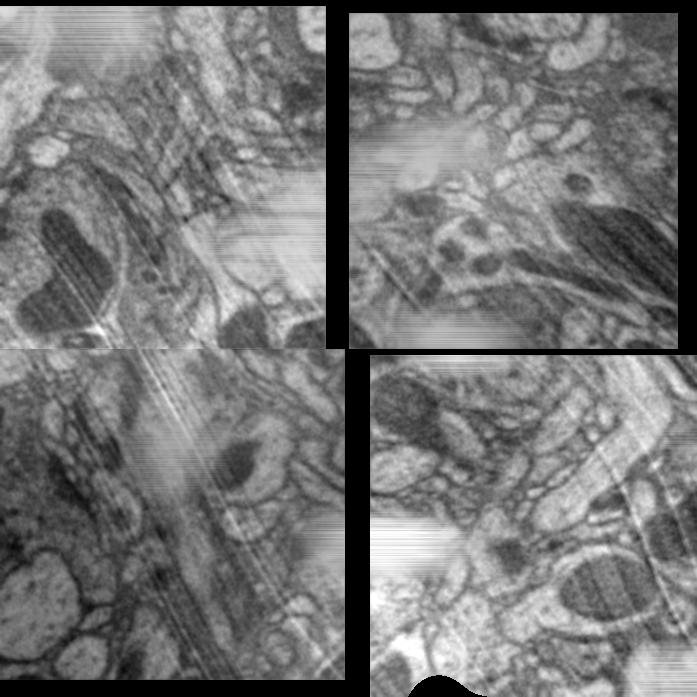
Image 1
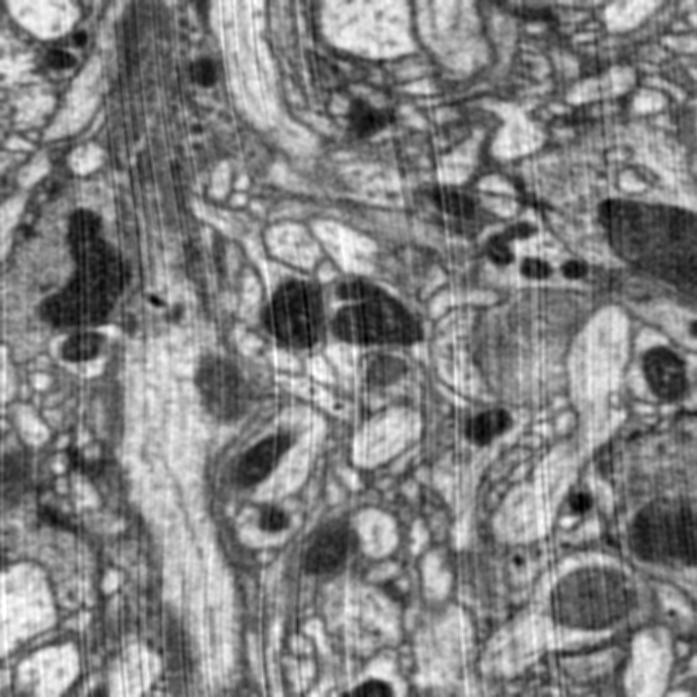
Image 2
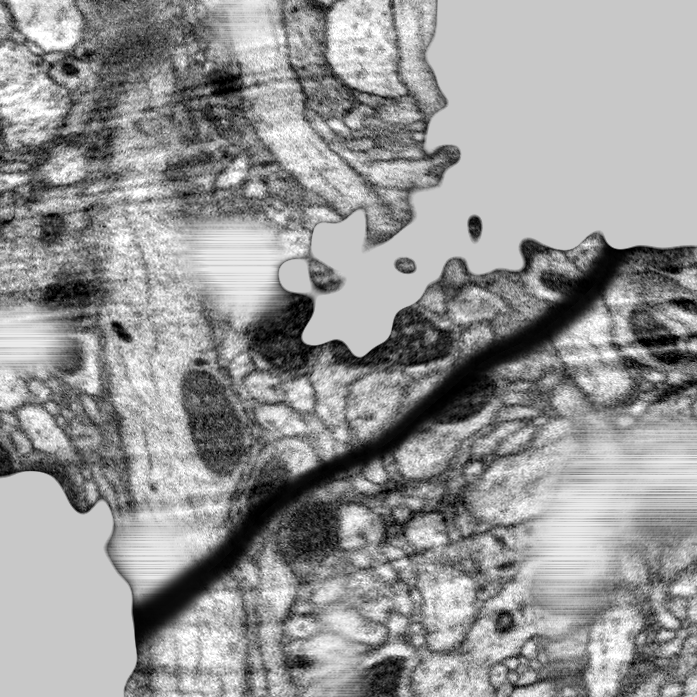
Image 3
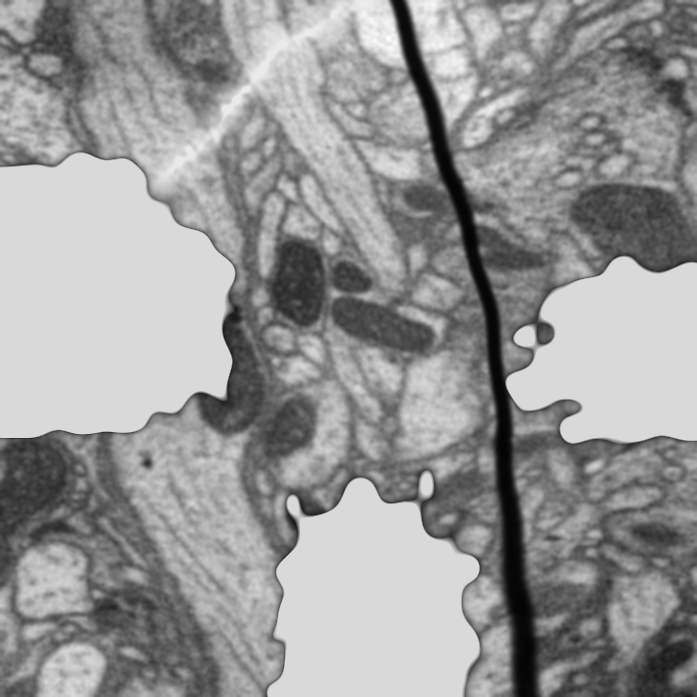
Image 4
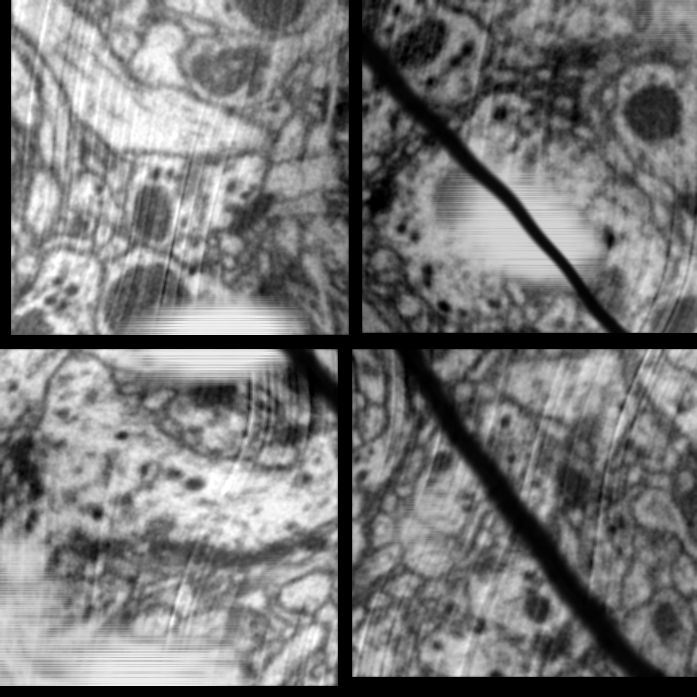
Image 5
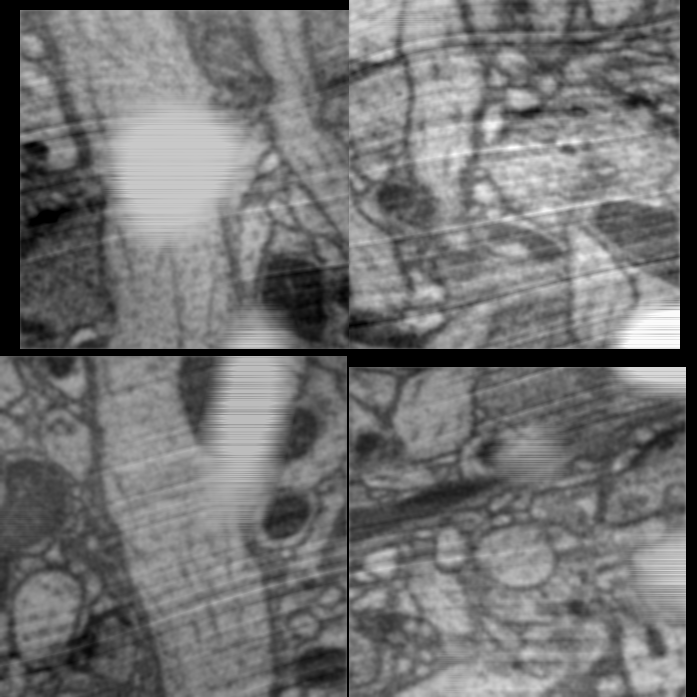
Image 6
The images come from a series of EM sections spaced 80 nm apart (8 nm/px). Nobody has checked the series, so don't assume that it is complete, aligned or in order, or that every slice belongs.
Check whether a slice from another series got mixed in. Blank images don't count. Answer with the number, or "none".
5

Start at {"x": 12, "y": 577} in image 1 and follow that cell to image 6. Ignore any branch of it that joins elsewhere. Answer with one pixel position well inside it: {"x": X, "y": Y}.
{"x": 46, "y": 610}

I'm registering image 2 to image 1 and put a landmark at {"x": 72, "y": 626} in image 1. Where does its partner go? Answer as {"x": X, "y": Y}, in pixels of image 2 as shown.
{"x": 41, "y": 628}

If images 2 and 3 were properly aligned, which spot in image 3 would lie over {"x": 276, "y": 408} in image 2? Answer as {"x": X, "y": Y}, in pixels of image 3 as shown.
{"x": 259, "y": 450}

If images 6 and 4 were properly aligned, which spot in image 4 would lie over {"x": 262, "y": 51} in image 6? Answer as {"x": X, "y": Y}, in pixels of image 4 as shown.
{"x": 239, "y": 34}

